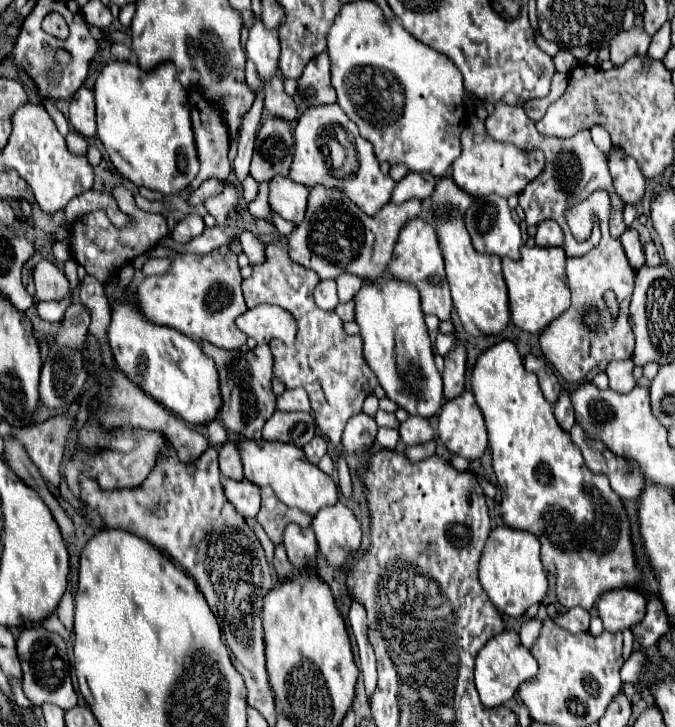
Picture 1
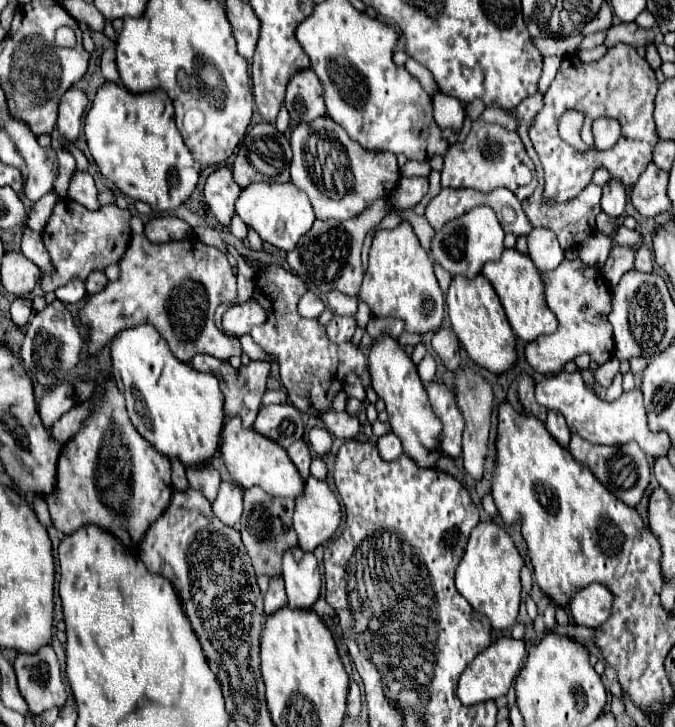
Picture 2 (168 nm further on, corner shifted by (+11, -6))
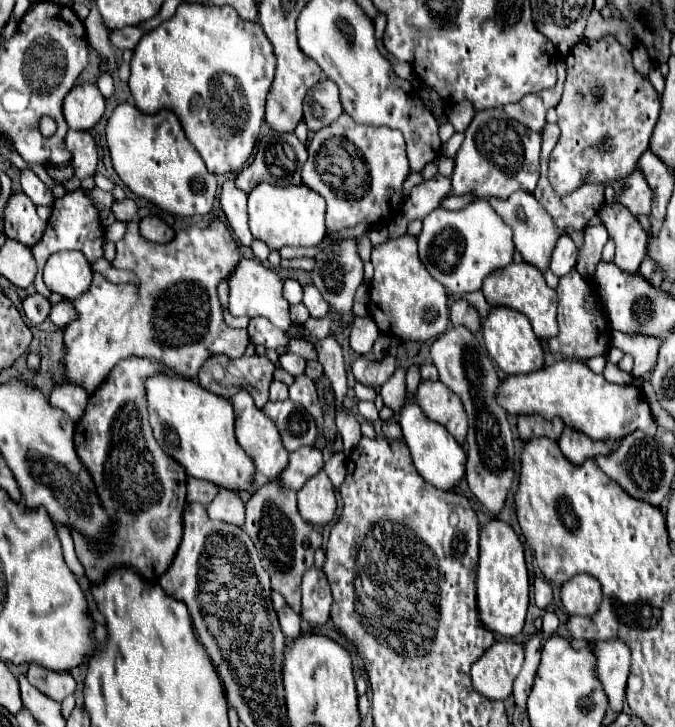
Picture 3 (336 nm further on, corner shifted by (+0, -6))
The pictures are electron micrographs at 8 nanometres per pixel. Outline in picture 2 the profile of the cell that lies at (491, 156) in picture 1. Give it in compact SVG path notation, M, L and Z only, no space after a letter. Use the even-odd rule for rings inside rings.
M475 120L467 138L449 146L441 170L441 184L449 188L473 188L479 192L507 188L519 200L525 200L535 190L537 180L533 162L517 132L509 132L499 124Z

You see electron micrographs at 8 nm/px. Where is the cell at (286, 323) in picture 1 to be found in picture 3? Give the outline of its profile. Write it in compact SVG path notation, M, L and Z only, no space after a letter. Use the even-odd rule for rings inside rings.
M242 258L236 274L230 280L230 300L228 310L232 316L248 316L248 318L268 318L274 326L288 330L292 324L290 304L282 298L282 278L268 266L258 260Z

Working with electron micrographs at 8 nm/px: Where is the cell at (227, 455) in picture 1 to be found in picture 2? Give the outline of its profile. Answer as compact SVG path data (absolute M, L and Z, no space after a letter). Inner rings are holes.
M187 468L187 480L189 480L189 486L199 490L209 502L215 500L217 496L217 490L219 490L219 484L221 484L221 478L219 478L219 472L213 470L213 468Z

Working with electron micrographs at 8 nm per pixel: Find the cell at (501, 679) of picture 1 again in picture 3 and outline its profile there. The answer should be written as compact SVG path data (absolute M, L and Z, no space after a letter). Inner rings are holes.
M512 640L494 642L474 664L472 664L472 686L478 694L490 700L506 700L512 694L512 682L520 674L524 662L524 646Z

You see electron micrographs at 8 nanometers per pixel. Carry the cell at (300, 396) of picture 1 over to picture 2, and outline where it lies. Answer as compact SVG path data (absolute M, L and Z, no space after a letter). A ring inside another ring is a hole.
M267 390L265 396L263 396L265 406L269 406L269 404L285 404L285 402L287 402L285 390Z

